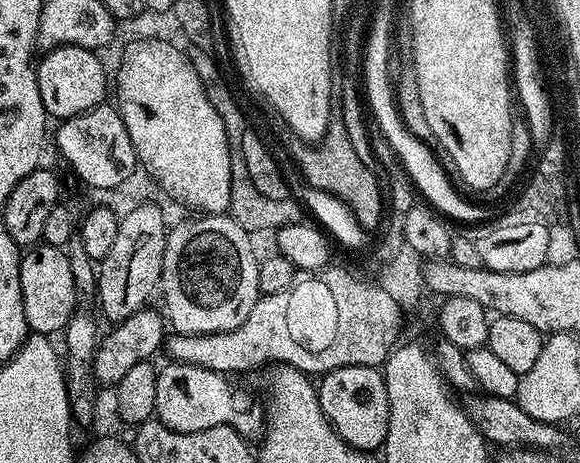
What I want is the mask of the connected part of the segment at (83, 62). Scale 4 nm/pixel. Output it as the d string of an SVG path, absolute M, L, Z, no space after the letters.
M55 47L44 55L45 59L35 64L38 93L42 97L44 111L53 120L63 121L73 119L76 115L86 113L90 109L101 106L105 102L104 94L110 91L110 75L104 72L104 63L95 50L82 47Z

